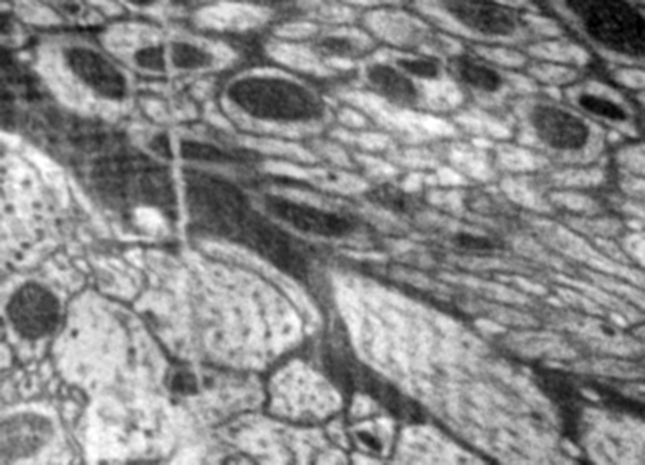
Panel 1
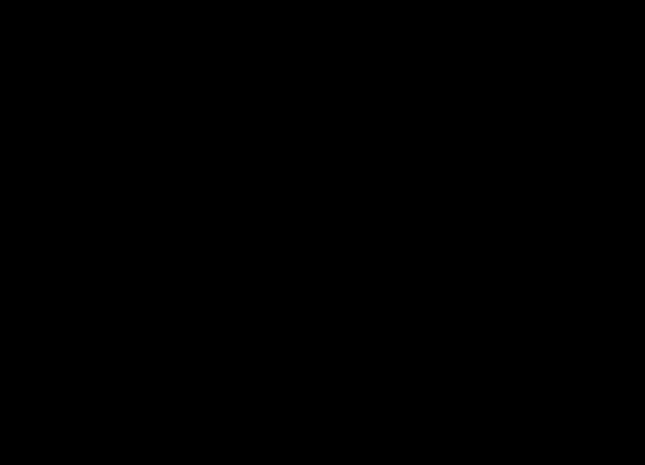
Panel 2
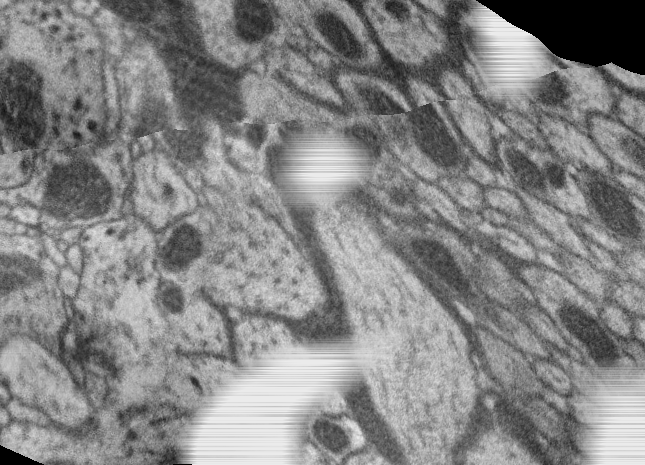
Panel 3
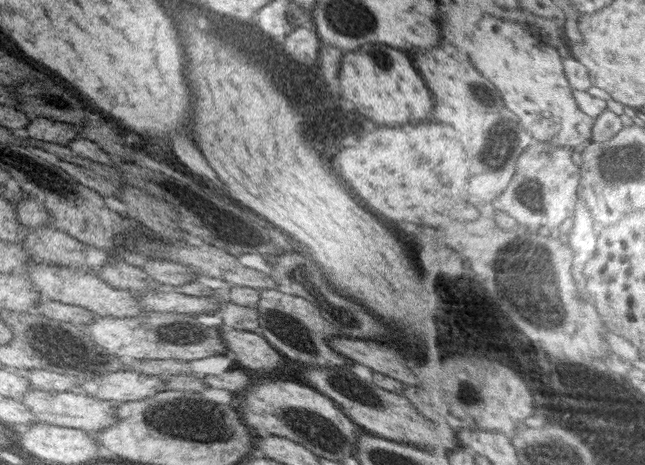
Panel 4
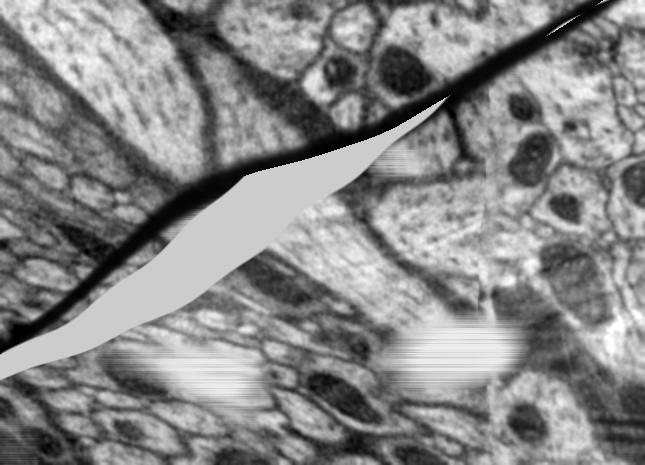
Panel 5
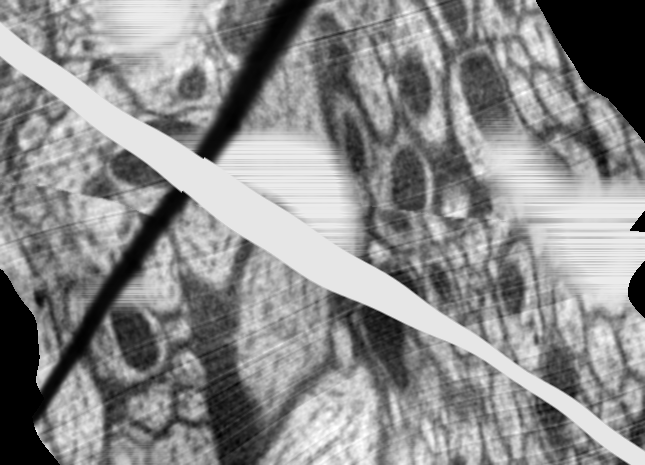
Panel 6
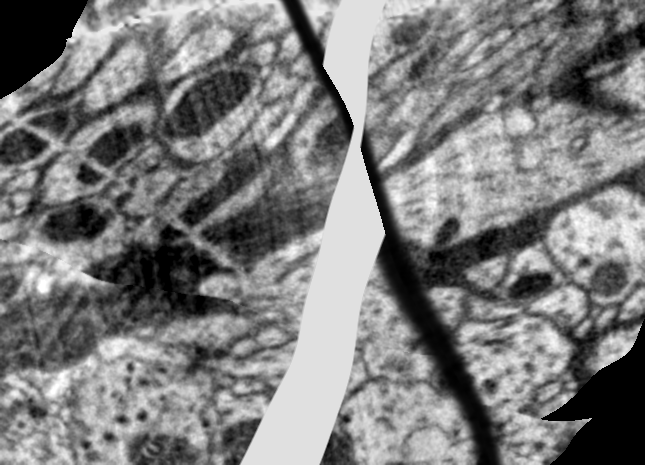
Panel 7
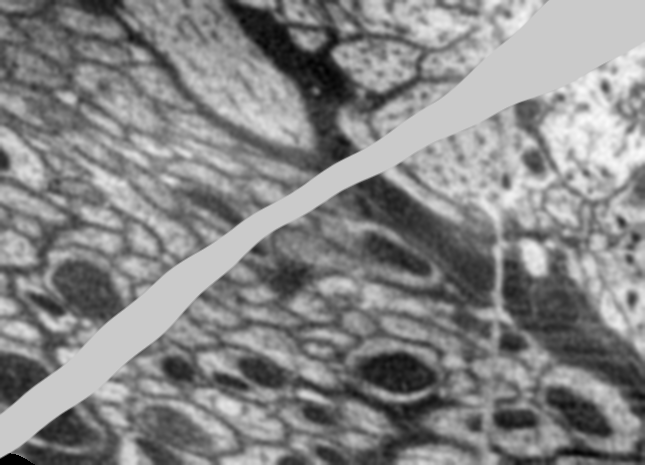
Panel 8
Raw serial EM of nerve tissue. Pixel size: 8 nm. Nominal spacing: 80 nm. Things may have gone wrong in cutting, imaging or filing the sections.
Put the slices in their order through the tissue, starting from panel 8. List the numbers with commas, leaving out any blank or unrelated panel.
8, 1, 7, 3, 5, 4, 6

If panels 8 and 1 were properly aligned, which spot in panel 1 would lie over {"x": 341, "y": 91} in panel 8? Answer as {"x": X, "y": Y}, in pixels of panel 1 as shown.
{"x": 332, "y": 361}

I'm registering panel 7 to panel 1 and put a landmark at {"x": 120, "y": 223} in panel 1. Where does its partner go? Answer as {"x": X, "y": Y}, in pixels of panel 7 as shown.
{"x": 230, "y": 325}

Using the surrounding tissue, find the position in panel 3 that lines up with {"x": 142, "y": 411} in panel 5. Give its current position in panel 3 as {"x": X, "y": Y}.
{"x": 627, "y": 172}

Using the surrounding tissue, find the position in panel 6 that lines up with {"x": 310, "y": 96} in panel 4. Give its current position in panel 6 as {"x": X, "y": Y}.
{"x": 206, "y": 338}

